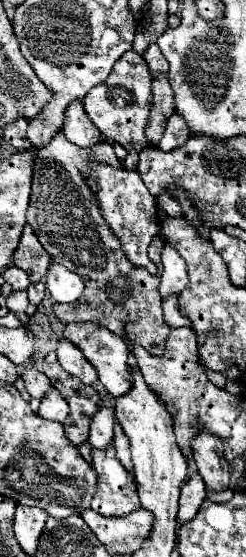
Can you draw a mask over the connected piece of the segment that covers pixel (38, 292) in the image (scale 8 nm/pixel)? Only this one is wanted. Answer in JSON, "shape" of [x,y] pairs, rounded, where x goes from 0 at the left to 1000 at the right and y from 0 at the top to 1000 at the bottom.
{"shape":[[[179,506],[122,510],[122,517],[114,517],[114,531],[122,531],[122,546],[163,549],[171,539],[179,539]]]}

